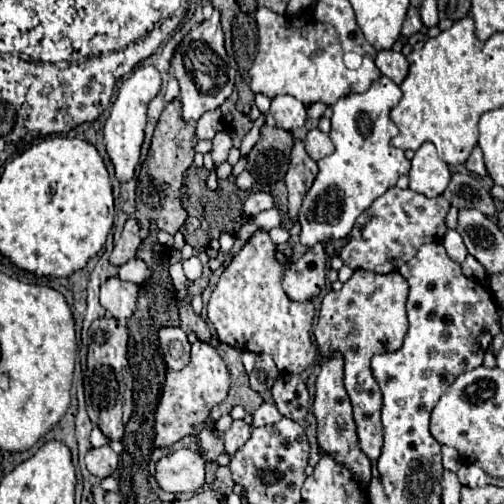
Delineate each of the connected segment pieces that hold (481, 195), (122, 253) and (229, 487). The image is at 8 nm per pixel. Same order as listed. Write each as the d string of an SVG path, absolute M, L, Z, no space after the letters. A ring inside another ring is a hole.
M453 174L443 196L457 210L473 208L473 210L479 210L481 214L485 214L489 218L493 218L497 212L489 190L483 188L483 184L471 174Z
M129 216L129 218L127 218L127 222L125 222L125 228L123 228L123 234L121 234L119 242L115 244L115 248L113 248L113 252L111 252L111 256L109 256L111 264L121 266L121 264L125 264L127 260L135 258L135 252L137 252L139 244L141 244L141 236L139 236L139 222L137 222L137 218L135 218L135 216Z
M219 466L219 470L217 470L217 478L215 478L215 482L211 484L211 488L217 490L219 494L229 496L229 494L233 492L233 486L235 486L235 482L233 482L233 478L231 478L229 468L227 468L227 466Z

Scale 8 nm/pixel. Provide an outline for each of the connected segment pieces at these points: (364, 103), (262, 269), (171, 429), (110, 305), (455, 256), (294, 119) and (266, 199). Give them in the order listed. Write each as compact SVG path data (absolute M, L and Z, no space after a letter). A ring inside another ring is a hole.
M387 76L377 78L367 92L349 94L335 102L331 118L331 140L335 152L319 160L319 172L311 190L305 194L299 224L301 224L301 244L315 246L331 238L349 236L357 216L365 212L375 198L385 194L395 186L401 174L407 174L411 162L405 158L403 150L391 146L391 138L397 136L397 126L389 118L389 112L399 104L401 90Z
M257 230L251 240L241 248L241 252L231 260L231 264L223 270L211 300L209 300L209 322L215 326L221 342L251 352L271 354L279 372L303 372L309 364L315 362L317 344L311 340L311 328L315 318L315 308L311 302L293 302L281 288L281 276L285 272L285 264L275 260L275 244L271 242L265 230Z
M195 342L191 346L189 364L179 372L173 372L173 370L167 372L159 406L155 410L155 446L173 446L181 438L193 434L197 424L205 424L199 430L197 438L201 442L201 450L207 462L217 460L217 456L223 454L225 450L223 450L223 440L217 438L217 432L213 430L215 420L211 418L211 410L213 406L221 404L227 398L229 384L231 384L229 370L221 360L221 356L217 354L217 350L207 342Z
M117 276L107 278L101 284L101 306L107 310L109 316L117 320L127 320L139 298L139 286L133 282L125 282Z
M449 230L449 232L445 234L443 246L445 246L445 250L447 250L447 254L449 254L451 260L455 260L455 262L463 262L463 260L465 260L467 248L465 248L463 238L461 238L461 234L459 234L457 230Z
M287 94L271 100L269 114L273 116L275 124L283 130L295 130L305 124L305 106Z
M253 192L245 200L245 206L243 208L245 208L245 214L247 216L257 216L259 212L273 208L273 198L267 192Z

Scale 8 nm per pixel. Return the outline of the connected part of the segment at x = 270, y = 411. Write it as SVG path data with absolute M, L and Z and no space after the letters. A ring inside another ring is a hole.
M263 402L257 410L255 410L255 414L253 414L253 426L257 428L257 426L267 426L267 424L275 424L275 422L279 422L283 416L279 414L279 410L277 410L277 406L273 404L273 402Z

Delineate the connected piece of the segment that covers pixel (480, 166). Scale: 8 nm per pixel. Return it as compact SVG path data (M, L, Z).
M479 146L473 150L473 154L469 156L469 160L465 162L465 168L467 168L469 172L473 172L473 174L487 176L487 170L485 170L485 164L483 164L483 152L481 152Z

